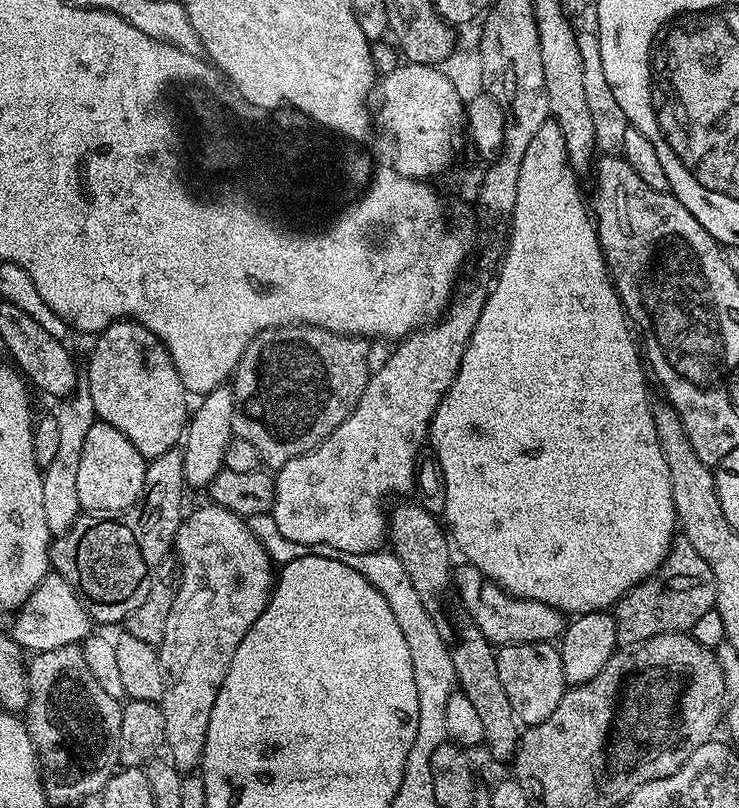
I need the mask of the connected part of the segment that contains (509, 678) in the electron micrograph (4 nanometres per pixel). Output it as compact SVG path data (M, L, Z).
M555 643L547 644L506 644L496 653L498 679L510 698L517 721L524 726L535 726L546 722L550 714L562 702L566 685L562 674L560 649Z

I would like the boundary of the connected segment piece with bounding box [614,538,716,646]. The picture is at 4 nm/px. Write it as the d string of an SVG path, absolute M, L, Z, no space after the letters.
M677 539L671 550L668 551L664 565L652 576L647 576L641 584L635 584L614 606L617 645L639 646L660 632L688 632L694 626L694 622L698 622L698 618L702 618L702 614L713 611L715 606L714 570L710 570L710 566L706 566L706 558L702 558L688 540Z

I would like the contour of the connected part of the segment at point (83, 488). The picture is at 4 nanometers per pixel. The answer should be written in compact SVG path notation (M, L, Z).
M95 422L87 431L82 447L82 458L78 469L78 502L88 514L119 514L144 492L144 469L146 461L138 450L134 450L130 438L122 430L103 422Z

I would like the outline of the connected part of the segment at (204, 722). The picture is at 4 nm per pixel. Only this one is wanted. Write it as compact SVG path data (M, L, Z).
M204 502L201 508L190 512L181 519L176 531L174 556L178 561L180 577L174 606L170 606L164 637L158 646L160 665L164 671L164 693L158 701L166 722L164 742L167 755L181 774L192 774L199 769L214 698L218 698L226 670L230 670L230 662L234 662L238 642L246 638L246 632L254 626L254 622L258 622L258 614L266 610L274 587L274 561L268 557L262 542L258 542L245 517L211 502Z

